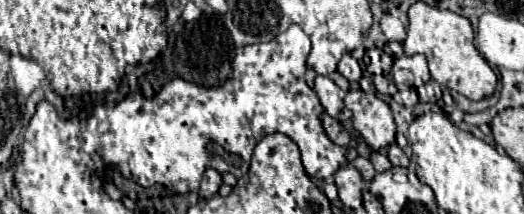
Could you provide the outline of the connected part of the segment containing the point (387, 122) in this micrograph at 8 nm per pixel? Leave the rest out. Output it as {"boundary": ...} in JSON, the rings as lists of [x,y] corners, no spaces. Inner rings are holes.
{"boundary":[[[356,89],[346,93],[344,105],[352,111],[354,129],[374,151],[394,143],[396,125],[390,107],[382,99]]]}

